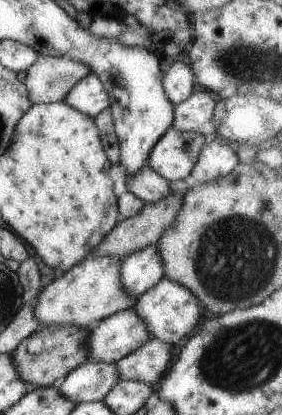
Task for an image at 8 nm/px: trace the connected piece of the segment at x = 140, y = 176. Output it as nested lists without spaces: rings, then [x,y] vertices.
[[[149,165],[139,169],[139,173],[135,173],[133,177],[127,176],[125,183],[128,191],[145,203],[161,201],[172,193],[169,182],[159,173],[153,171]]]

